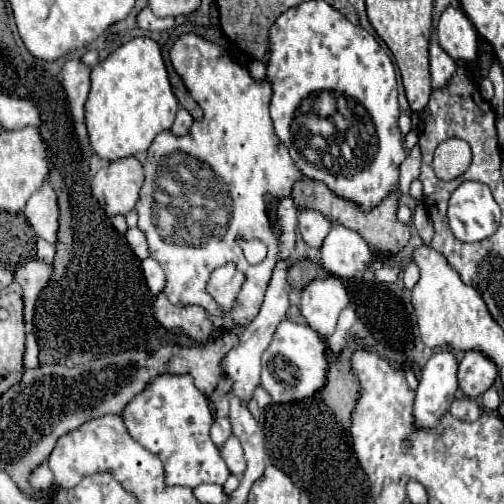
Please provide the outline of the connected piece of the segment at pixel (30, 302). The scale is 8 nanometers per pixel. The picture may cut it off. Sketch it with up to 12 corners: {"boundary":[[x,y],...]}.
{"boundary":[[37,257],[15,269],[23,287],[25,321],[33,319],[35,301],[51,277],[51,265]]}

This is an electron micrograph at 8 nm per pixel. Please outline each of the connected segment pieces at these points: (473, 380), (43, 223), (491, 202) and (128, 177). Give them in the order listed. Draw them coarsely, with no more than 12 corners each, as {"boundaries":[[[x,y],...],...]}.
{"boundaries":[[[479,349],[459,361],[459,387],[483,395],[497,379],[497,365]],[[47,181],[25,205],[35,233],[55,243],[57,197]],[[463,181],[447,219],[459,241],[497,231],[501,211],[487,185]],[[125,157],[95,175],[91,191],[107,215],[139,201],[143,165]]]}

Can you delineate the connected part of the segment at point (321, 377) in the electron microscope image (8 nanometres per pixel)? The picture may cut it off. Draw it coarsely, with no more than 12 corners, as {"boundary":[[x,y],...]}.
{"boundary":[[285,319],[263,353],[273,403],[327,383],[325,341]]}

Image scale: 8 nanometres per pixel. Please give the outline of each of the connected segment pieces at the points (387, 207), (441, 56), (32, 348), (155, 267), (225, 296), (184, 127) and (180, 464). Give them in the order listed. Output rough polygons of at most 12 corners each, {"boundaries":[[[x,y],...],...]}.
{"boundaries":[[[315,181],[315,209],[357,231],[373,251],[399,253],[411,239],[397,219],[399,187],[371,211]],[[431,39],[433,87],[443,87],[455,73],[455,61]],[[28,333],[24,368],[39,366],[39,347],[34,333]],[[153,257],[143,259],[141,269],[151,293],[161,293],[165,275]],[[233,263],[211,273],[207,293],[221,313],[237,305],[245,275]],[[179,109],[171,133],[183,135],[189,131],[193,117]],[[187,375],[123,411],[167,487],[223,485],[207,397]]]}

